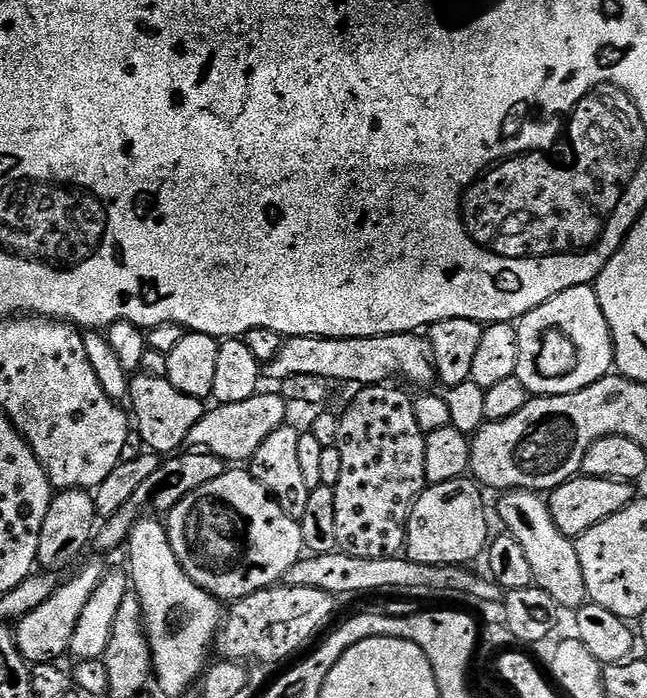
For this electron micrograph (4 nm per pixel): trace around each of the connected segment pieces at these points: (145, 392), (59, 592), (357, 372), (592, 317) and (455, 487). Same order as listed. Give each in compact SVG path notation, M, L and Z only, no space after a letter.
M141 374L129 379L127 403L132 404L130 416L134 421L135 435L140 437L140 443L147 451L157 454L179 453L187 445L188 435L206 411L205 401L174 390L168 379L144 377Z
M88 564L77 576L72 576L68 581L61 583L30 614L26 614L14 624L14 643L20 657L27 660L29 665L51 664L59 661L60 655L65 655L70 646L70 638L74 638L74 626L78 626L78 618L82 615L82 610L86 607L86 602L90 602L90 594L98 590L98 582L106 571L105 565Z
M403 332L397 336L375 336L374 338L322 338L321 336L289 336L284 341L282 350L271 362L263 365L263 375L268 376L273 382L279 382L286 378L294 378L297 374L318 374L318 378L326 378L340 384L356 384L355 386L367 386L369 384L388 384L395 376L401 376L403 383L417 384L420 390L428 390L437 383L436 363L432 357L432 346L423 335Z
M592 284L562 290L562 294L530 310L525 316L520 317L516 324L516 333L518 334L516 376L533 397L574 394L578 390L586 390L586 386L594 386L594 382L598 382L613 371L616 362L614 342L610 326L606 322L606 314L602 314L602 302L598 302L598 294Z
M467 475L450 482L428 484L410 510L404 539L407 559L426 566L472 566L479 556L481 559L490 543L483 494L481 485Z

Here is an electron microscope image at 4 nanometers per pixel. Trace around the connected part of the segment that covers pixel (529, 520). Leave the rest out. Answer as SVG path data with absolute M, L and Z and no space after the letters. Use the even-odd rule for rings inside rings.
M505 492L499 499L500 520L508 527L505 528L507 535L522 545L534 573L533 585L550 594L561 609L583 607L588 600L588 591L586 578L582 578L582 562L578 562L573 537L562 534L562 530L554 526L547 499L534 492Z

